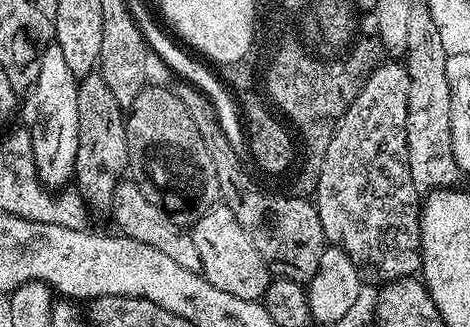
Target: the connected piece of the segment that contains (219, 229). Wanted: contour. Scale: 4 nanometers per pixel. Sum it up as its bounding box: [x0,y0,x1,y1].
[189,203,272,301]

